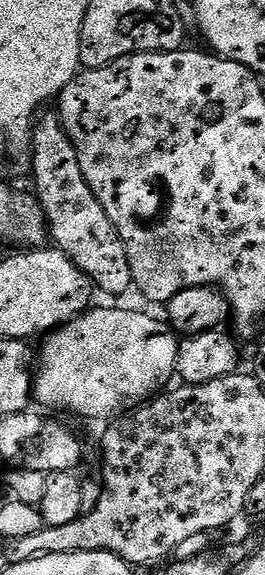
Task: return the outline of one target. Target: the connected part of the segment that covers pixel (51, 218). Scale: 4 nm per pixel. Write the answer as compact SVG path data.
M39 114L32 128L32 156L34 155L34 183L38 200L46 214L46 222L50 225L50 236L57 250L63 251L72 262L78 266L86 276L94 282L99 292L107 291L110 295L122 295L126 290L131 290L134 278L126 252L126 242L112 225L108 213L104 213L104 205L92 193L84 173L80 169L80 161L76 157L76 149L62 128L61 118L57 114Z

